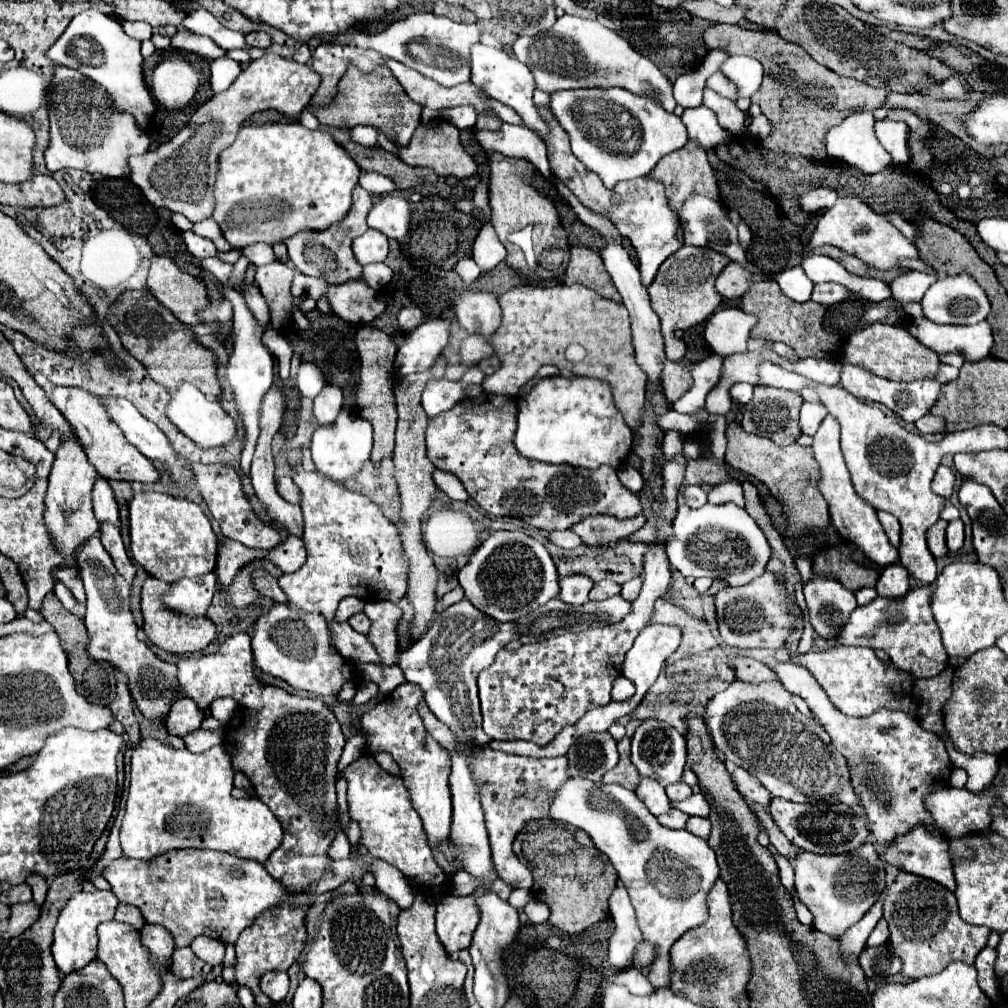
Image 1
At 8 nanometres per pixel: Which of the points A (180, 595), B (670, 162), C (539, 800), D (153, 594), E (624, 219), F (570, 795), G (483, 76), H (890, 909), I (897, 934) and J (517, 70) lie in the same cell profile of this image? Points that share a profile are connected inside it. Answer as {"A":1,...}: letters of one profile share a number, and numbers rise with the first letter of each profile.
{"A":1,"B":2,"C":3,"D":4,"E":5,"F":6,"G":7,"H":8,"I":8,"J":7}

